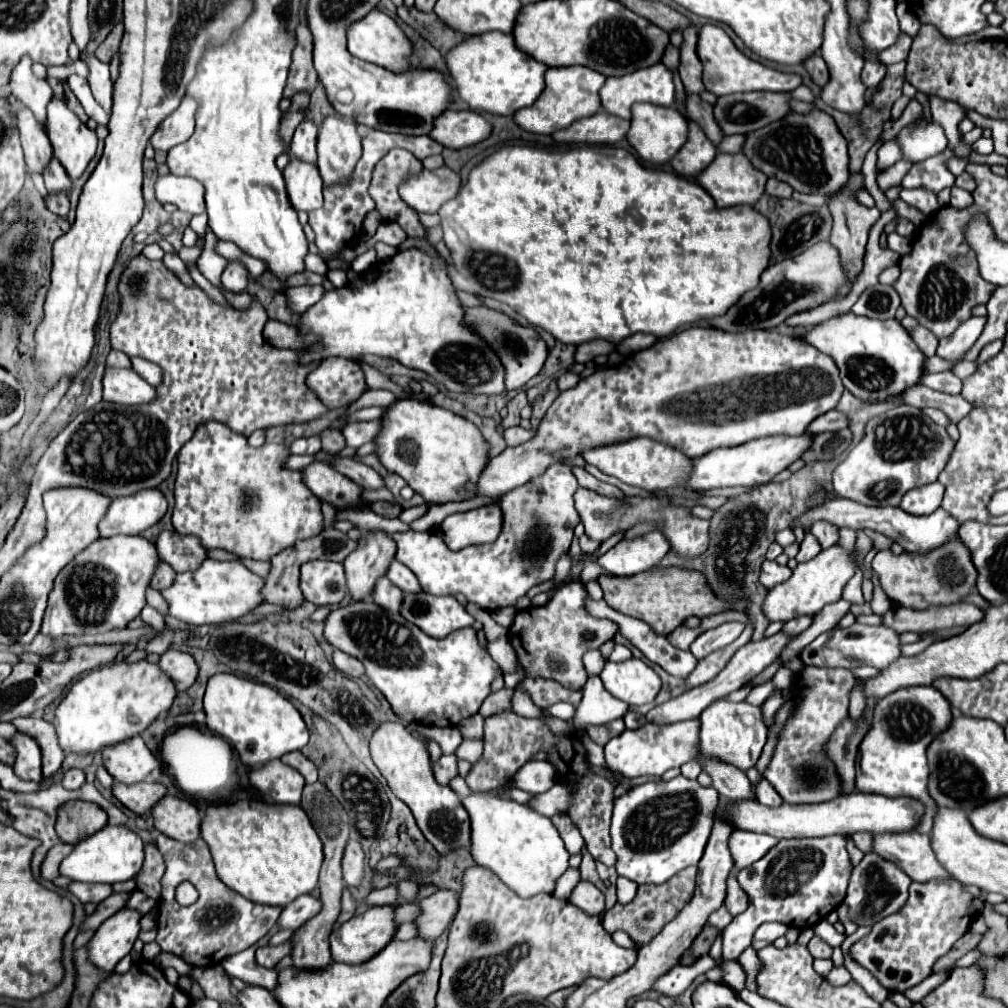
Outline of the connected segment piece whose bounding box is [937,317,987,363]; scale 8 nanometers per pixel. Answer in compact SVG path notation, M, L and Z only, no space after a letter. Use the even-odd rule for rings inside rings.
M971 317L969 321L965 321L953 335L939 341L937 355L945 361L959 363L965 357L965 353L973 347L973 343L979 339L985 321L985 317Z

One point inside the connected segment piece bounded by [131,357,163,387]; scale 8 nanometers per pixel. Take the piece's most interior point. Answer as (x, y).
(149, 371)

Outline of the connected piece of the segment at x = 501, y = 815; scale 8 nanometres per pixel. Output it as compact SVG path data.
M495 791L491 793L473 793L463 799L463 807L471 817L471 829L475 829L475 837L471 837L471 855L477 865L491 869L509 889L513 889L521 897L533 897L539 893L553 893L557 879L569 867L569 853L559 837L559 831L551 823L551 819L541 817L531 811L527 805L501 799Z

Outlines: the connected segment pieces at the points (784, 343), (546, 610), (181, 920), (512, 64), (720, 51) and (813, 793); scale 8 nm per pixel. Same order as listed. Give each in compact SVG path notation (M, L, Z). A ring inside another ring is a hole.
M687 327L625 357L621 365L597 371L581 379L575 387L561 391L541 419L533 439L517 447L507 447L489 461L477 483L479 495L501 497L507 491L529 483L533 477L543 475L549 465L563 459L575 459L587 449L623 443L635 437L661 441L679 449L687 457L697 459L713 449L735 447L749 439L801 435L813 419L837 407L843 391L845 387L835 361L811 345L797 341L797 337L761 329L749 333L727 333L715 327Z
M571 581L561 587L553 599L543 607L527 607L517 613L511 631L507 633L511 647L517 655L525 677L541 677L561 683L567 689L583 689L587 673L583 667L583 655L589 649L599 649L605 641L613 639L617 625L609 619L595 619L585 613L583 601L587 597L585 585L581 581Z
M155 833L155 845L167 865L167 871L161 879L163 893L155 939L161 951L181 957L191 967L211 967L211 963L217 965L225 957L255 945L277 923L281 907L253 903L223 885L223 881L215 873L213 859L205 841L197 839L193 843L181 843L165 837L163 833ZM183 881L193 883L199 891L199 899L189 907L183 907L175 901L175 887Z
M499 31L467 37L447 51L445 63L459 97L469 105L471 111L513 115L517 109L533 105L545 87L543 75L547 65L519 51L515 47L513 35L505 35Z
M703 25L699 29L697 41L697 55L703 63L703 85L707 91L715 95L729 95L729 93L743 93L743 91L779 91L789 93L801 85L801 77L793 73L781 73L769 69L749 57L745 57L729 39L729 35L717 25Z
M813 665L803 667L795 677L793 699L797 705L793 715L785 721L775 753L763 771L763 777L777 789L785 803L823 803L839 795L839 777L833 763L825 759L823 745L833 729L845 719L853 683L855 675L849 669L825 669Z

